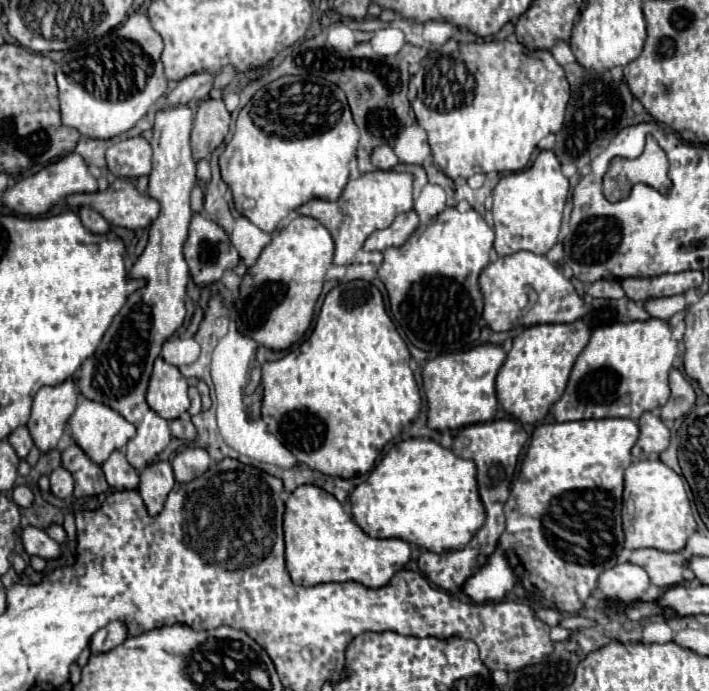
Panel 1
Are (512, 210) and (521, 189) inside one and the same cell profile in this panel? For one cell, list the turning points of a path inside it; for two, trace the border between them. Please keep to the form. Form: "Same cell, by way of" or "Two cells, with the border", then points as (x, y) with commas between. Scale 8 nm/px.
Same cell, by way of (516, 200)

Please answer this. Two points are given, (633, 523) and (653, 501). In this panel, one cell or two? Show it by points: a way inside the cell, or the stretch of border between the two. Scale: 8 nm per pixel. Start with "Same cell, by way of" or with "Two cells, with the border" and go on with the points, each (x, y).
Same cell, by way of (643, 513)

